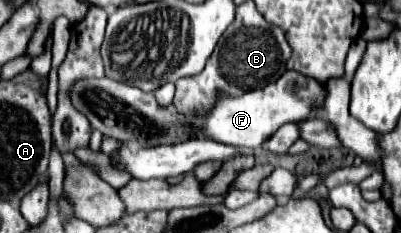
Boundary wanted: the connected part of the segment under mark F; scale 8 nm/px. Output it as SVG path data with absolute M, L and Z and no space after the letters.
M285 71L283 77L263 89L253 89L239 97L221 95L217 99L215 109L205 117L199 131L201 135L211 137L215 141L241 147L241 151L253 151L261 143L265 143L281 125L307 121L325 101L325 93L325 85L317 79L305 77L297 71Z

